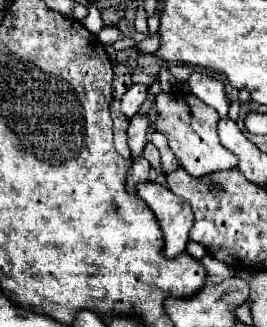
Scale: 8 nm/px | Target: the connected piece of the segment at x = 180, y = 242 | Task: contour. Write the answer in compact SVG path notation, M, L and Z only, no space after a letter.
M146 181L138 185L136 195L146 201L146 205L156 215L162 233L164 233L164 255L174 257L186 251L188 235L192 229L192 209L182 201L182 197L174 195L168 187Z

